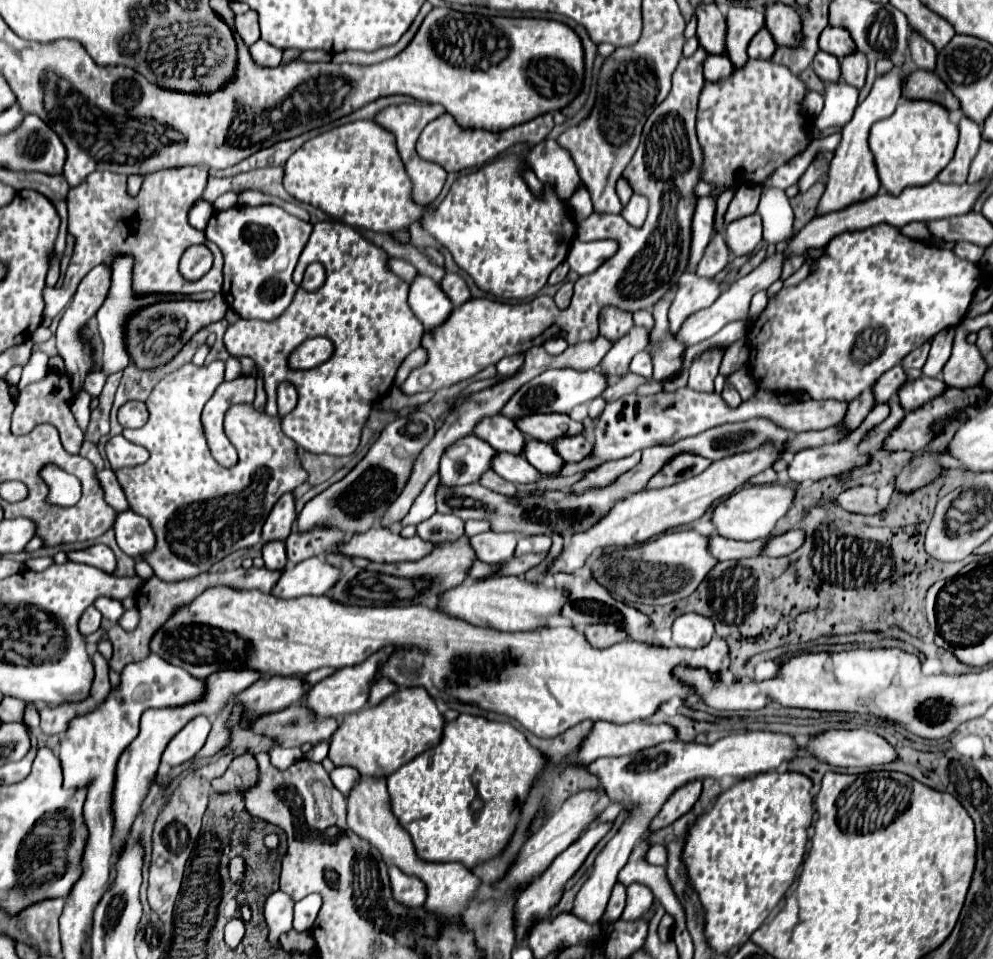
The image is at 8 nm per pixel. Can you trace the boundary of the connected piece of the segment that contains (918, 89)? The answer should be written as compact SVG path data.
M913 70L903 78L903 98L907 100L931 100L947 110L959 110L957 98L947 90L947 86L937 78L935 72Z

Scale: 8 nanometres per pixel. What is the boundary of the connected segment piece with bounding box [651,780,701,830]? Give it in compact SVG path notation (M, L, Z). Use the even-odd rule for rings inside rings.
M701 780L697 782L687 782L685 786L677 788L669 802L665 802L665 806L661 808L661 814L657 814L657 818L653 818L651 828L659 830L663 826L669 826L671 822L675 822L679 816L683 816L685 812L689 812L693 808L693 804L697 802L701 794Z

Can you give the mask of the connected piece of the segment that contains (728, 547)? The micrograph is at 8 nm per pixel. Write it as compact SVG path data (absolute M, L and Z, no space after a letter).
M719 534L709 536L709 550L717 560L737 560L737 558L751 558L759 556L765 548L769 538L759 538L753 542L737 542L729 538L721 538Z

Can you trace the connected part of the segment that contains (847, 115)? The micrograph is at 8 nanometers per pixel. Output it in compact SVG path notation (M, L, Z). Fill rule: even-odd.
M843 80L825 84L825 108L815 118L815 126L825 130L829 126L845 126L855 112L857 90Z

